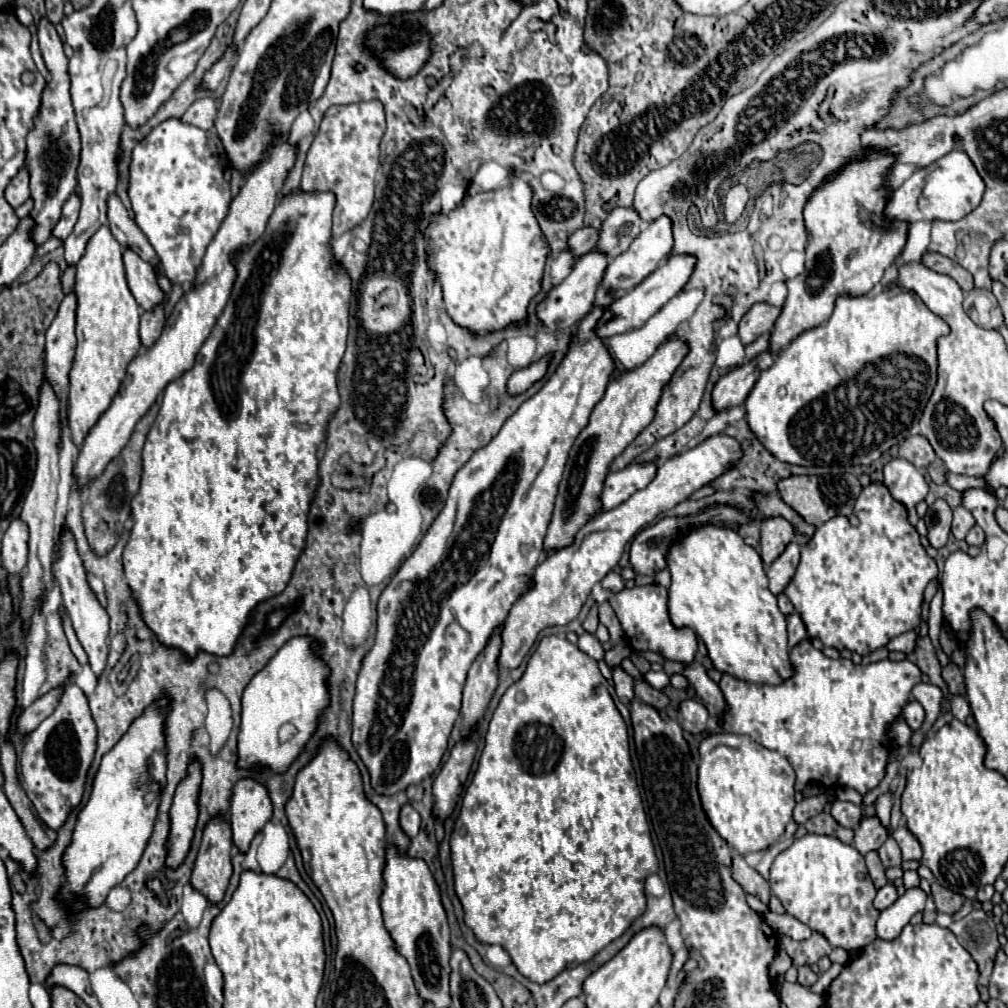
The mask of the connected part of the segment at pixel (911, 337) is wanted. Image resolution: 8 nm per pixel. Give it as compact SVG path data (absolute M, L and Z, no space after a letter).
M899 285L877 291L873 295L839 295L831 317L823 325L803 331L773 359L773 365L761 373L759 381L755 383L753 391L745 401L749 427L767 451L771 451L779 461L785 461L791 465L869 465L877 461L893 445L903 443L909 437L913 423L917 423L919 417L923 415L923 409L937 381L937 339L947 335L949 331L951 331L949 325L941 317L931 313L915 293L905 291Z

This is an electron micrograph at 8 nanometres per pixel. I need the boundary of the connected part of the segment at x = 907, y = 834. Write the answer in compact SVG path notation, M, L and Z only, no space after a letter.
M897 829L893 833L893 839L897 841L897 845L901 849L903 861L909 861L909 859L919 861L921 859L921 845L919 845L919 841L913 837L913 833L909 829Z

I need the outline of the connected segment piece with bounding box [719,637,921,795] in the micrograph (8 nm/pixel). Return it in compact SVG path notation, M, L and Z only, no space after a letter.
M809 637L791 649L791 663L795 667L795 675L781 685L755 685L739 681L731 675L723 675L719 687L729 705L723 729L727 733L749 735L763 747L783 753L795 769L795 791L799 793L807 785L807 773L817 773L817 781L821 781L827 789L841 785L851 787L861 795L869 793L885 777L889 757L889 727L901 715L903 705L909 703L911 689L921 683L919 667L909 659L883 659L869 665L855 665L851 659L835 661L815 649Z

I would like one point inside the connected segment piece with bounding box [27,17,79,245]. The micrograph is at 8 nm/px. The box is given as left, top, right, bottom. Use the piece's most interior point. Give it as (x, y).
(53, 146)

